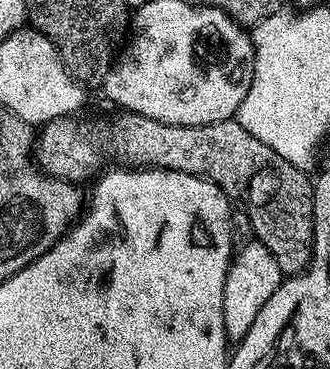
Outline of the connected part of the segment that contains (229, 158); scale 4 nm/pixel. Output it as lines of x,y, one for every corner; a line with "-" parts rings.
129,112
114,113
118,114
112,115
107,122
85,122
82,116
71,116
45,123
40,130
40,141
32,151
33,161
38,169
51,178
64,178
75,184
81,183
81,178
92,178
95,172
101,171
107,164
175,170
197,178
206,178
246,211
251,220
253,237
264,244
268,252
272,252
283,275
300,274
309,266
310,257
314,255
314,182
307,171
288,164
288,160
272,152
268,144
260,144
260,140
256,140
256,136
252,136
252,132
245,130
236,120
203,126
181,126
160,124
151,118

